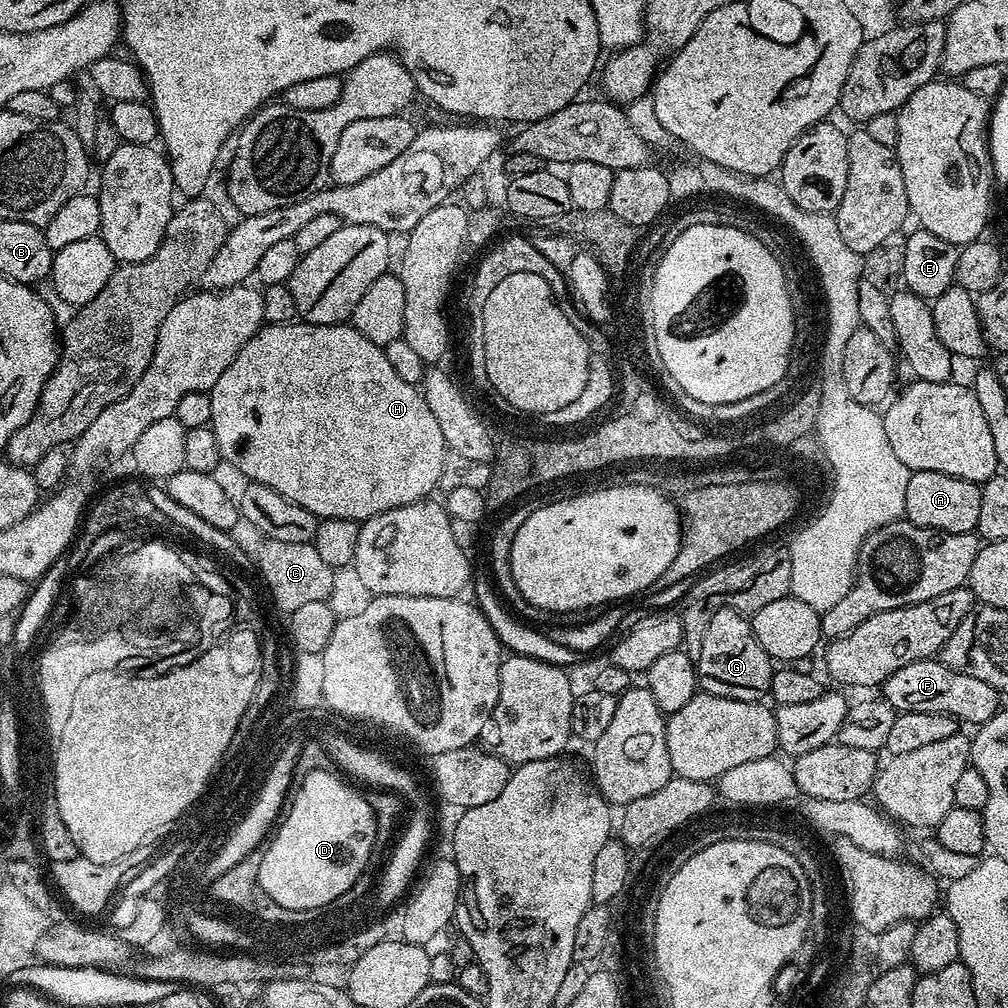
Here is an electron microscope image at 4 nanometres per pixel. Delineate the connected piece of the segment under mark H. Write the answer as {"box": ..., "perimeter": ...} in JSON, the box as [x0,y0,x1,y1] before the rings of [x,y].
{"box":[210,322,449,522],"perimeter":[[[293,322],[290,324],[265,323],[259,328],[242,346],[240,353],[226,366],[222,378],[213,386],[210,393],[212,398],[212,423],[214,438],[218,438],[218,450],[225,461],[228,460],[247,478],[251,483],[270,486],[282,498],[310,510],[325,520],[355,520],[363,522],[382,514],[386,510],[394,510],[398,506],[413,504],[419,500],[431,497],[432,491],[437,491],[442,478],[442,462],[449,449],[444,444],[441,427],[434,418],[433,411],[427,406],[423,391],[417,385],[406,382],[390,366],[383,347],[370,338],[366,338],[351,323],[342,324],[305,324]]]}

